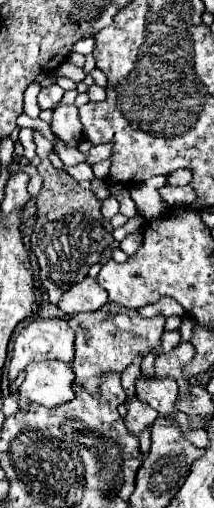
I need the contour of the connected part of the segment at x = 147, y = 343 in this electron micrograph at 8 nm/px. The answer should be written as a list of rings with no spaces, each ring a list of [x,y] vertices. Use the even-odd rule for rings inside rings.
[[[105,303],[95,313],[77,313],[69,319],[71,329],[75,331],[75,347],[77,355],[73,359],[75,381],[91,395],[99,393],[101,375],[105,373],[123,373],[137,357],[149,355],[151,351],[161,349],[161,335],[163,335],[165,317],[143,319],[135,311],[121,307],[119,303]]]

